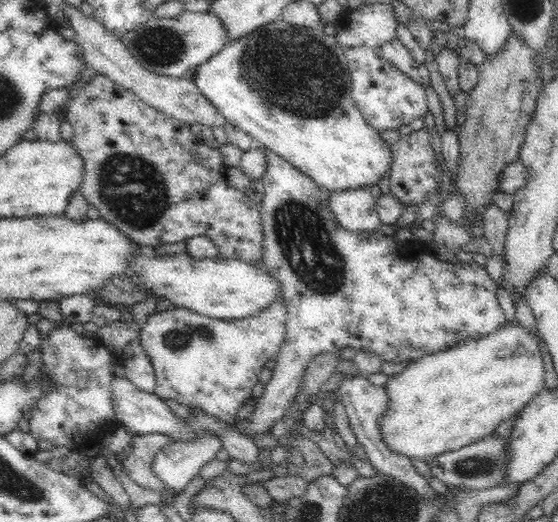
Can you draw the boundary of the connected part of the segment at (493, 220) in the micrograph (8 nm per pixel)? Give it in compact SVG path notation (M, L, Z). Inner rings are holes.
M492 202L484 207L481 218L484 223L485 237L491 244L493 254L504 258L504 254L506 254L504 248L506 246L509 213L500 209L496 203Z

